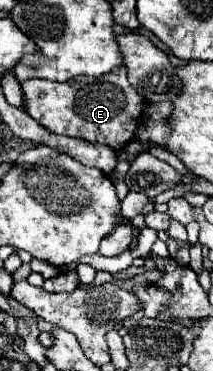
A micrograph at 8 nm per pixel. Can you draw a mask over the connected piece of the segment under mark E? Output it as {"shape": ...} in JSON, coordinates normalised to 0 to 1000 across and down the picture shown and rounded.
{"shape":[[[568,178],[465,210],[390,205],[333,210],[315,221],[239,221],[155,210],[99,226],[127,264],[127,307],[164,318],[192,340],[258,361],[305,361],[333,372],[380,372],[437,388],[484,388],[531,404],[606,388],[643,356],[653,323],[681,318],[681,270],[615,232],[596,189]]]}

